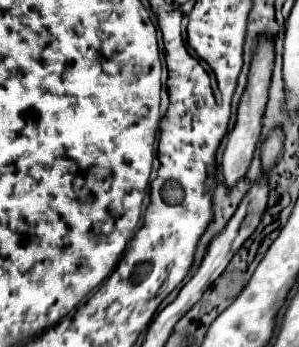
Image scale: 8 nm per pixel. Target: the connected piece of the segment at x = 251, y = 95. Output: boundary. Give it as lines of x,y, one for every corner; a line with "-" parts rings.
264,35
260,37
260,43
256,47
252,65
250,65
250,75
248,75
248,87
240,99
238,105
238,121
234,131
228,135
228,143
226,143
226,151
224,151
224,159
222,159
222,173
224,173
224,185
228,189
232,189
248,171
258,137
260,137
260,127
262,127
262,113
268,101
268,83
270,83
270,75
272,75
272,67
274,67
274,43
270,39
266,39

